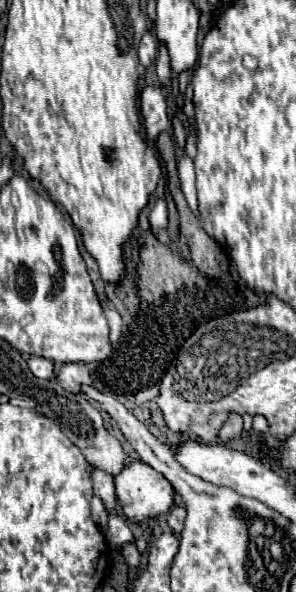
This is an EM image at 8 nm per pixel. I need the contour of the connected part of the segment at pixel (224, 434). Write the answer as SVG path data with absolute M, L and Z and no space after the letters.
M228 414L228 420L226 420L226 424L222 426L222 432L220 432L220 438L222 440L230 440L230 438L234 438L234 436L240 436L242 434L242 416L238 416L238 414Z

